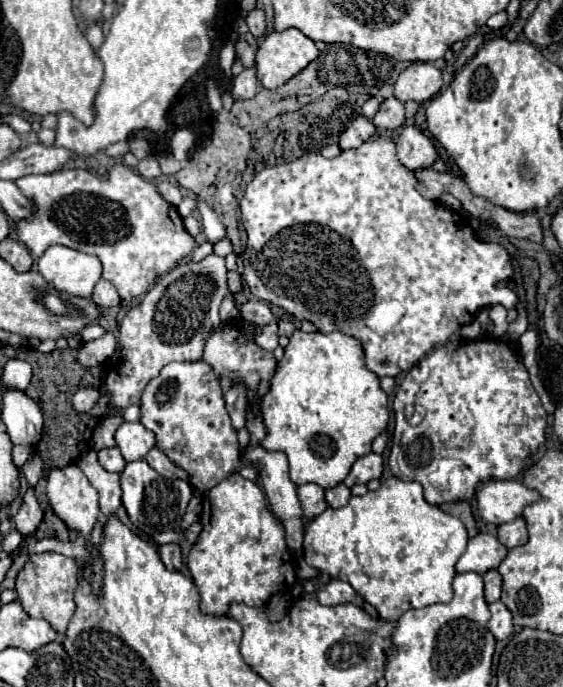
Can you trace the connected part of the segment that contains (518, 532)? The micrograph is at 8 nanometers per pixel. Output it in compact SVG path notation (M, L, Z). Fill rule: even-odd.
M515 519L511 523L503 523L497 527L497 539L507 547L507 549L513 549L513 547L519 547L527 541L527 527L525 527L525 521L523 519Z

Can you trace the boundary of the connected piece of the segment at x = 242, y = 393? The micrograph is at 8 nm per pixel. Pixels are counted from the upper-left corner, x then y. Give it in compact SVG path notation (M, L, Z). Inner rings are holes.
M233 383L231 389L225 393L225 405L233 427L239 431L245 425L247 417L247 387L243 387L243 383Z

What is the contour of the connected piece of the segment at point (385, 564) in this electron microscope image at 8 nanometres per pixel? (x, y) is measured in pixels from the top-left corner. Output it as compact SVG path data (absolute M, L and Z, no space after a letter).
M389 477L381 487L363 497L353 497L341 509L327 507L323 515L305 525L305 561L317 571L315 579L299 579L303 593L315 593L331 579L347 581L367 603L371 603L383 621L397 621L405 611L427 607L433 603L449 603L453 597L451 581L455 577L455 563L467 547L467 529L449 513L429 505L417 481L403 481Z

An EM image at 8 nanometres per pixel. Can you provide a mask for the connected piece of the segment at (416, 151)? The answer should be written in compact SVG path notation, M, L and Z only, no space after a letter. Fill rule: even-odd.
M407 125L397 139L397 157L399 161L411 169L429 169L439 159L439 153L433 141L413 125Z

